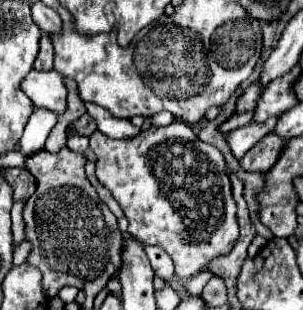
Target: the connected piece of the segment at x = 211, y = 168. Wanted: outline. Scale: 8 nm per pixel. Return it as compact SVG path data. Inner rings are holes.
M175 120L165 128L145 128L139 136L127 140L113 140L97 130L89 140L91 150L97 156L97 180L111 190L113 198L123 208L129 220L129 234L141 238L145 244L161 246L173 258L175 274L179 278L191 278L205 270L213 258L233 248L239 238L239 224L231 182L225 174L225 160L221 158L221 152L201 142L185 122Z

